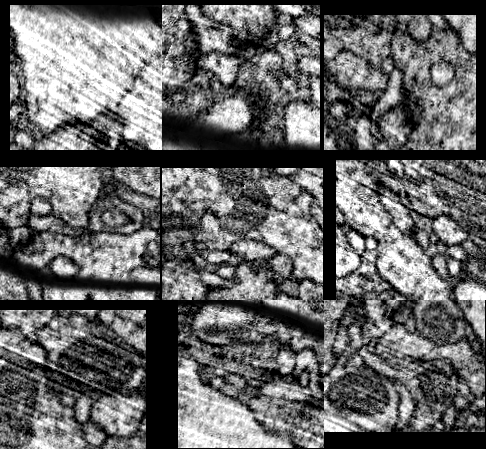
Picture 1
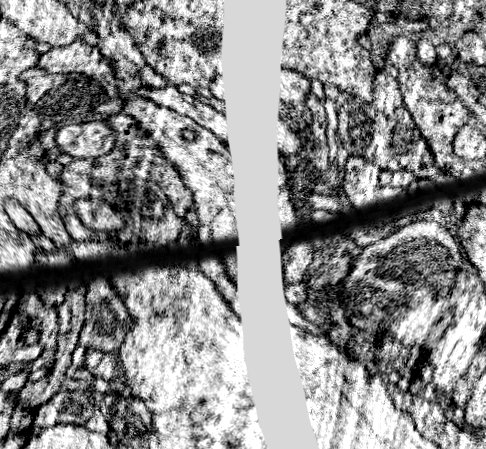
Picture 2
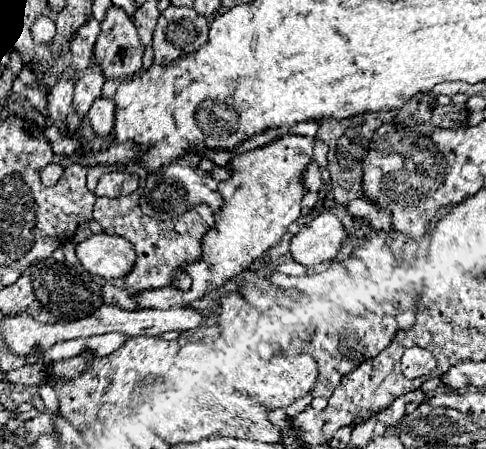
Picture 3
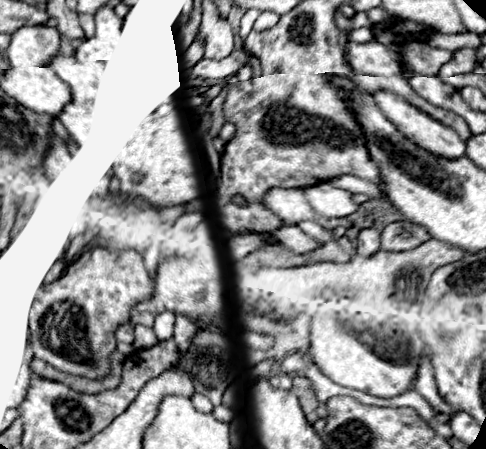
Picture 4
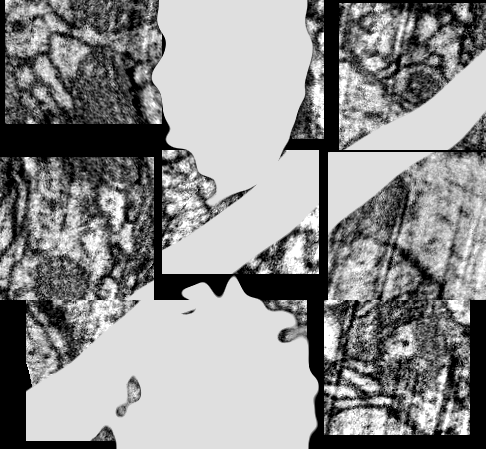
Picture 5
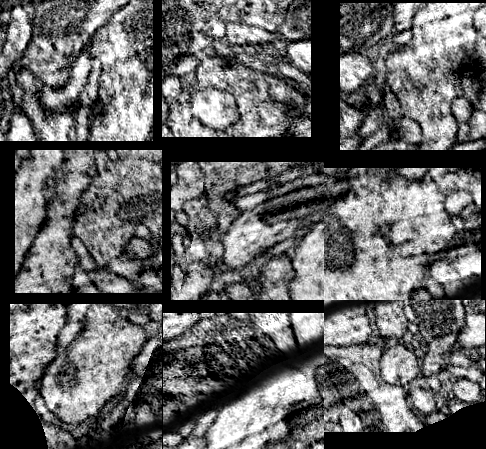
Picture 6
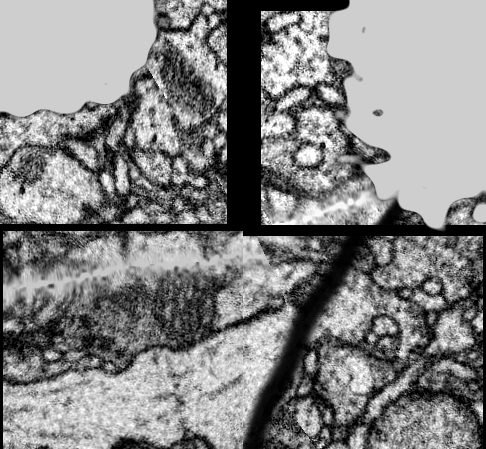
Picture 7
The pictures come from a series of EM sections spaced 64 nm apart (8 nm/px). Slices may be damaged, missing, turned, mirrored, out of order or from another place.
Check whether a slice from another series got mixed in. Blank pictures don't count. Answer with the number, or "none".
4

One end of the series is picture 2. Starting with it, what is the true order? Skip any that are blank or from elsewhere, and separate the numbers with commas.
2, 3, 5, 1, 7, 6

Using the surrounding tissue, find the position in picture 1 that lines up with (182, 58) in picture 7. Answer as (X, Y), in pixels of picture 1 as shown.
(370, 295)

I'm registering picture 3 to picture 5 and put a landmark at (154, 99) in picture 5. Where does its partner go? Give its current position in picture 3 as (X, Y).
(88, 256)

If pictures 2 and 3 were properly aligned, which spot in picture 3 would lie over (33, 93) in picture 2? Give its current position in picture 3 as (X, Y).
(20, 277)

